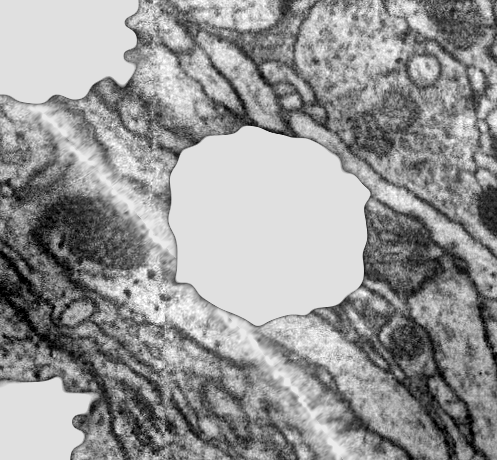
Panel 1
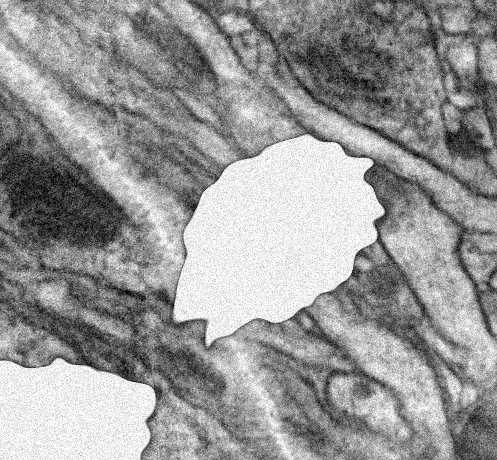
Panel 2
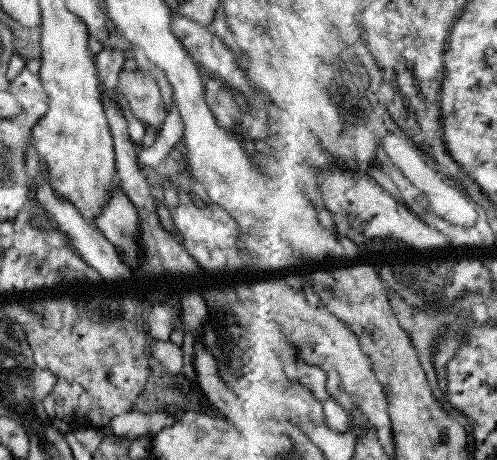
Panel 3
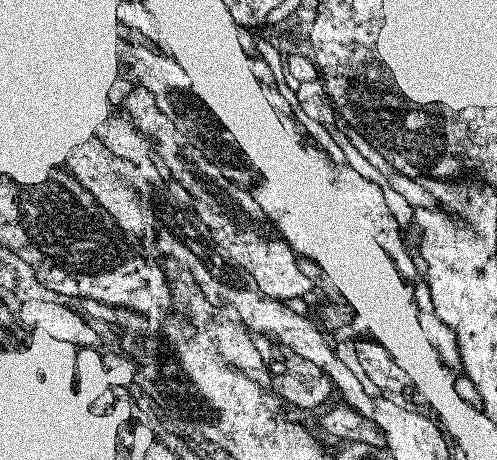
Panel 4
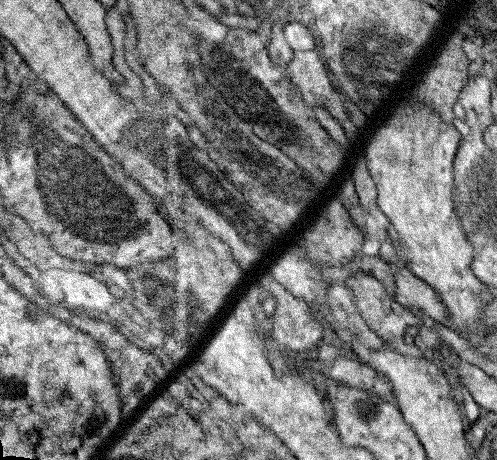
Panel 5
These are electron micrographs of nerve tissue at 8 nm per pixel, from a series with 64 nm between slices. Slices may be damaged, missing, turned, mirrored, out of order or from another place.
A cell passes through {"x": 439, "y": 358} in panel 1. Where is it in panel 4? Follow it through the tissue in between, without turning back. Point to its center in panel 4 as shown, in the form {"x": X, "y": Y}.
{"x": 461, "y": 247}

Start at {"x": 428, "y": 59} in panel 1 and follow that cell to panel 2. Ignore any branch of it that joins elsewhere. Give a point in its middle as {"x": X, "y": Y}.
{"x": 383, "y": 8}

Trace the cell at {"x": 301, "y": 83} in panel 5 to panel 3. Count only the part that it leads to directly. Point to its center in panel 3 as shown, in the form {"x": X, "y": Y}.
{"x": 161, "y": 320}

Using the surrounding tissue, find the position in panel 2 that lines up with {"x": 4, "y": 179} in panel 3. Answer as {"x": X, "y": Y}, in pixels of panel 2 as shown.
{"x": 472, "y": 174}

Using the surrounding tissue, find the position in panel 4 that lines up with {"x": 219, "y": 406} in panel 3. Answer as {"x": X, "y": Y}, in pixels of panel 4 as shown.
{"x": 249, "y": 38}

